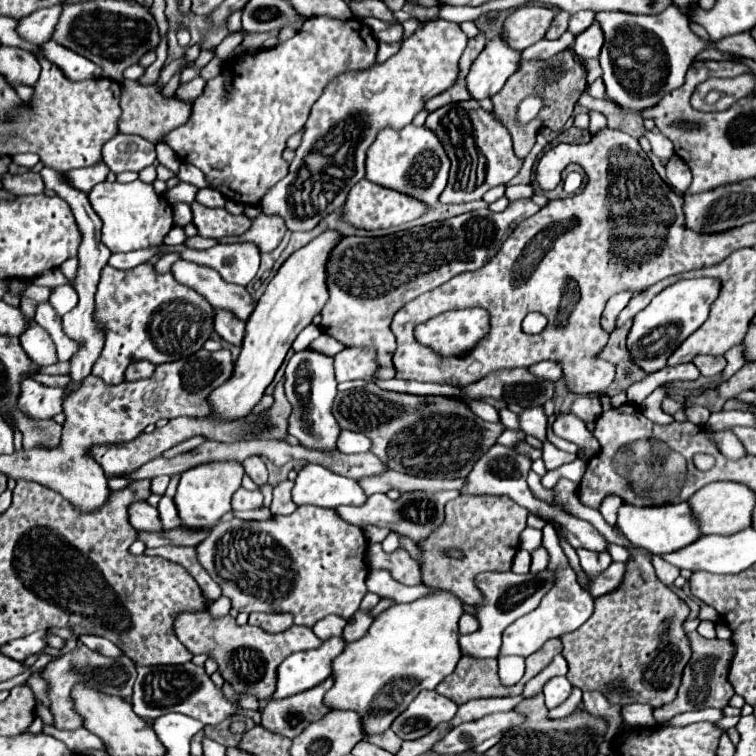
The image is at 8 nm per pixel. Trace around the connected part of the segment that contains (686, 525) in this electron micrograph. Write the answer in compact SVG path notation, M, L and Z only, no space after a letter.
M622 503L622 507L618 509L618 527L632 545L648 549L654 555L678 551L700 537L698 523L694 521L688 503L676 503L676 505L670 503L670 505L652 505L652 507L636 507Z

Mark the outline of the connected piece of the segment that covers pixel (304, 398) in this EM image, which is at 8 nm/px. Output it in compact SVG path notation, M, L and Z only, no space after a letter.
M316 351L294 353L286 365L286 383L284 391L292 403L292 415L288 417L288 433L294 435L302 447L316 451L336 451L336 437L342 431L338 421L332 415L332 403L336 395L336 379L332 369L332 357L320 355Z

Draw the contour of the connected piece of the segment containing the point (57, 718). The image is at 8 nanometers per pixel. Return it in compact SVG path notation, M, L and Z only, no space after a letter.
M82 645L70 653L60 655L58 659L54 659L46 667L42 667L36 675L46 681L46 695L50 699L50 713L54 717L54 727L72 731L72 729L82 727L82 717L78 717L78 713L74 713L74 699L70 697L70 687L74 687L76 681L82 681L84 685L90 685L102 693L128 699L132 695L134 673L136 673L136 665L134 665L134 661L130 661L130 657L122 655L122 657L112 659L112 657L96 653L96 651L88 649L86 645Z

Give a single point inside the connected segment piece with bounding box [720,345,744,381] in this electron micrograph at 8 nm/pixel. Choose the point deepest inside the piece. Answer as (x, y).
(734, 357)

